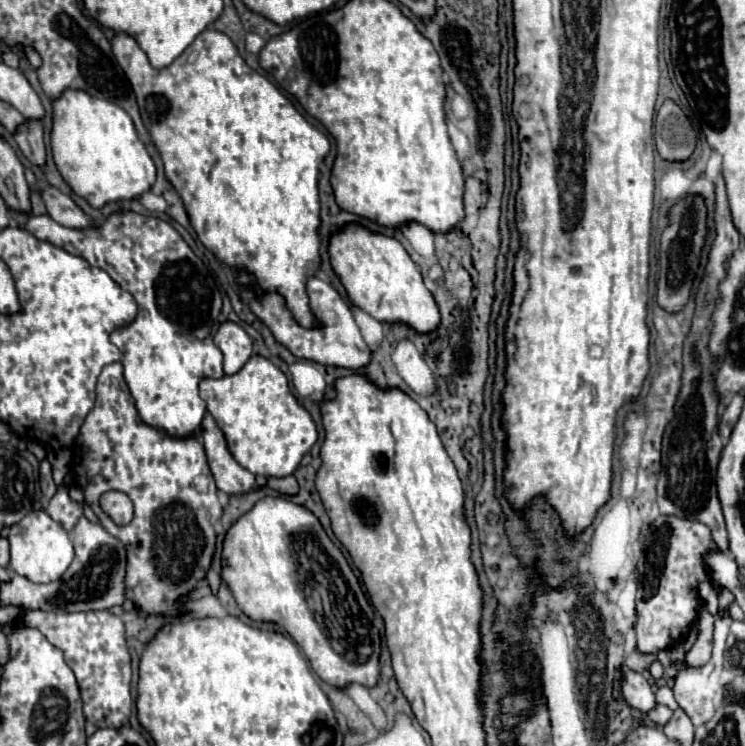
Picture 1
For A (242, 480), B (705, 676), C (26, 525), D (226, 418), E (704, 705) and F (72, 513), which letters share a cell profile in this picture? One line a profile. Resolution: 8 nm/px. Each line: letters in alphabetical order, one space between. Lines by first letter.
A
B E
C
D
F

